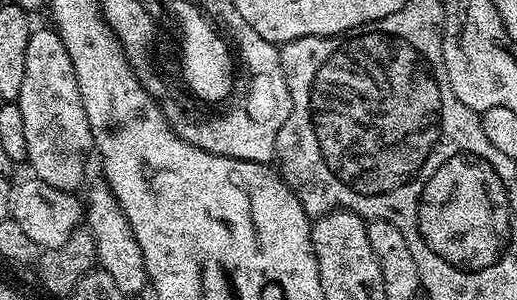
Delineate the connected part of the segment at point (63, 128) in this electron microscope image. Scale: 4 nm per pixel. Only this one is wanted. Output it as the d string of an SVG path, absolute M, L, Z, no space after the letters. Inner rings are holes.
M49 26L31 30L28 37L28 53L24 53L24 82L20 84L20 93L16 100L20 113L24 116L24 141L28 141L28 167L33 174L48 185L58 187L61 191L74 191L86 175L86 154L94 147L94 138L88 125L85 103L82 100L80 85L76 79L76 69L64 41L57 31Z

